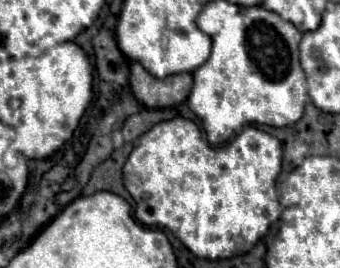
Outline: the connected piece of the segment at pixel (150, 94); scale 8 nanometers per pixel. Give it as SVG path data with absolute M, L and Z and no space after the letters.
M132 63L130 69L132 69L132 75L130 75L132 93L140 103L144 103L150 109L174 107L182 103L190 93L190 87L192 87L190 73L156 79L140 63Z

